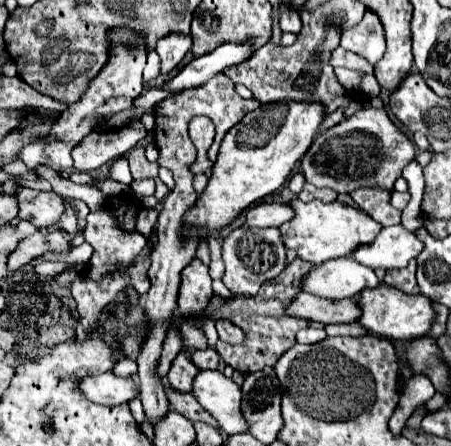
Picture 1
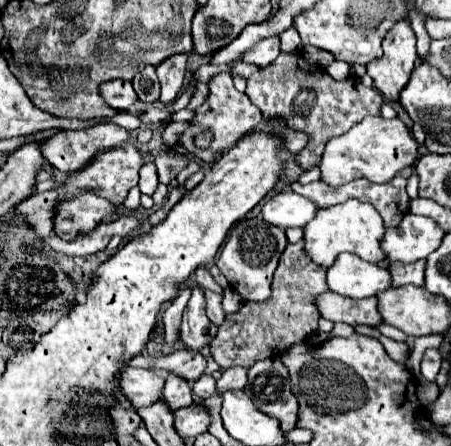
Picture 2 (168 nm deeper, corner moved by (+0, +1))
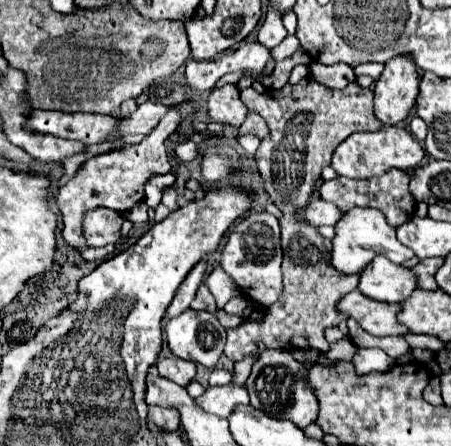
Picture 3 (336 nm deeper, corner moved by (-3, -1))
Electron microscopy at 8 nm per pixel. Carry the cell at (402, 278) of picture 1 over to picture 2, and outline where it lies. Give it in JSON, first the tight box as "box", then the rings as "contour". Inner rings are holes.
{"box":[390,260,426,286],"contour":[[[418,260],[418,262],[412,262],[412,264],[392,262],[390,264],[392,284],[394,286],[404,286],[404,284],[424,286],[424,266],[426,266],[426,260]]]}

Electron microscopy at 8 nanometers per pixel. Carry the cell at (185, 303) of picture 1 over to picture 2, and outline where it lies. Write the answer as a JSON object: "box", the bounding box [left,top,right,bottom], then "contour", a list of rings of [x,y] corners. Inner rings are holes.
{"box":[180,286,218,350],"contour":[[[194,286],[186,306],[182,326],[180,326],[180,340],[186,344],[188,350],[202,350],[212,342],[216,332],[218,332],[218,326],[214,326],[206,316],[204,294],[198,286]]]}

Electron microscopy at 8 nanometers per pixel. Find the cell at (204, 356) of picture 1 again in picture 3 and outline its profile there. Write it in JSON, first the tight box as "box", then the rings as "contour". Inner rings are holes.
{"box":[157,356,197,386],"contour":[[[177,356],[161,358],[157,362],[157,370],[159,370],[159,376],[163,376],[167,380],[173,380],[179,386],[187,386],[195,378],[195,374],[197,374],[195,362],[183,360],[183,358],[177,358]]]}

